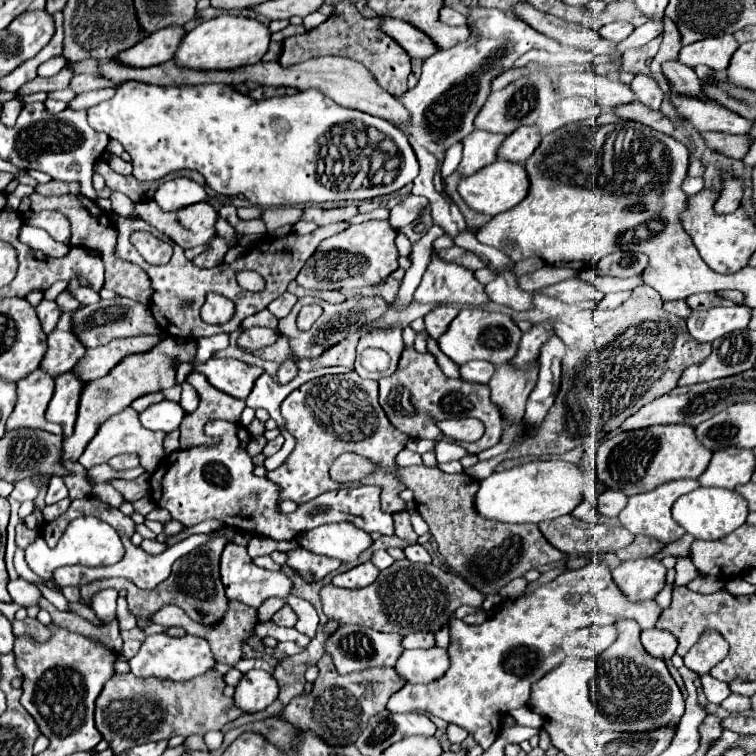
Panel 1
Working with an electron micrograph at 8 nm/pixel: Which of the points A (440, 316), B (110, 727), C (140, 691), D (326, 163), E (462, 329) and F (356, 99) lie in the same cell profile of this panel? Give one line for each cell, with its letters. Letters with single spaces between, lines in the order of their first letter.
A
B C
D
E
F

